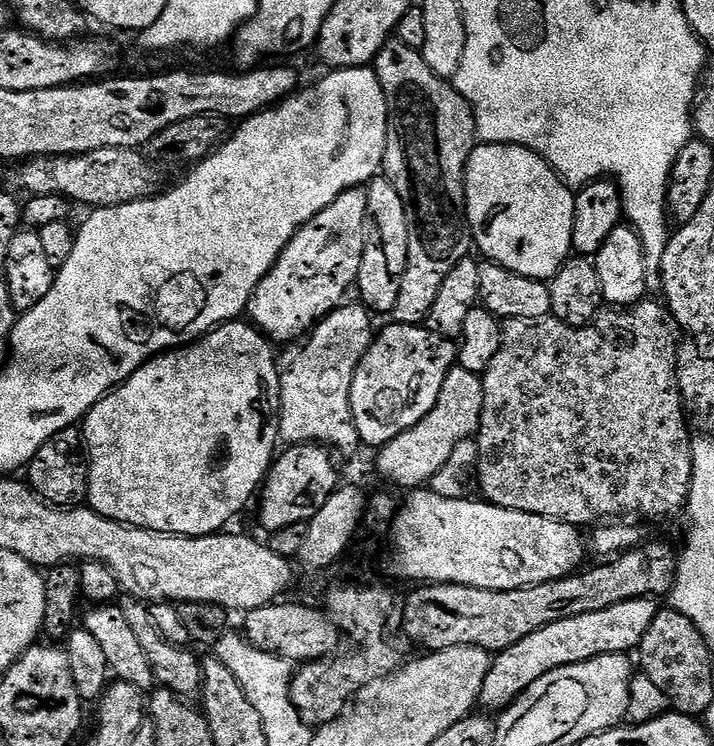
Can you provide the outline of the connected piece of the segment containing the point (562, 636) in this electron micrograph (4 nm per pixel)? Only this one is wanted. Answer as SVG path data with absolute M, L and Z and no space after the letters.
M655 599L627 600L594 614L578 614L578 618L550 622L550 626L542 630L526 634L522 642L514 642L514 646L495 653L490 674L486 674L486 682L482 686L479 707L495 710L509 708L526 689L538 682L538 678L550 674L556 668L574 666L599 656L635 653L642 638L646 638L646 630L650 630L650 622L654 622L657 611Z

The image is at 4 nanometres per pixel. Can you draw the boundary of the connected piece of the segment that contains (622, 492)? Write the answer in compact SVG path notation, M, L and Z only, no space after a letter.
M642 299L633 308L601 311L585 328L571 328L569 324L564 324L551 314L537 320L503 321L498 354L494 354L494 362L490 362L487 372L482 376L484 405L478 433L480 457L474 472L478 478L480 475L479 495L487 503L519 512L552 516L555 520L577 526L596 526L613 518L636 518L632 516L641 516L644 520L660 520L663 516L674 515L679 508L681 511L687 505L692 489L694 436L693 433L688 433L688 424L684 421L686 401L680 394L680 379L676 376L678 329L676 320L667 307L659 299L652 299Z

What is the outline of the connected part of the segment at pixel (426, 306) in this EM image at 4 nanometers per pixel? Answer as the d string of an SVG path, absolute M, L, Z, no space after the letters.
M395 38L387 40L382 50L378 50L375 68L375 83L382 86L388 103L388 141L382 172L402 197L410 230L406 274L402 274L402 290L398 290L398 302L390 316L397 324L423 325L434 306L434 298L438 298L438 290L442 290L442 282L446 282L446 274L450 274L460 260L469 259L471 252L468 251L474 248L464 197L464 171L478 143L476 119L466 98L458 94L455 83L443 80L426 66L421 49L406 46L406 42Z

